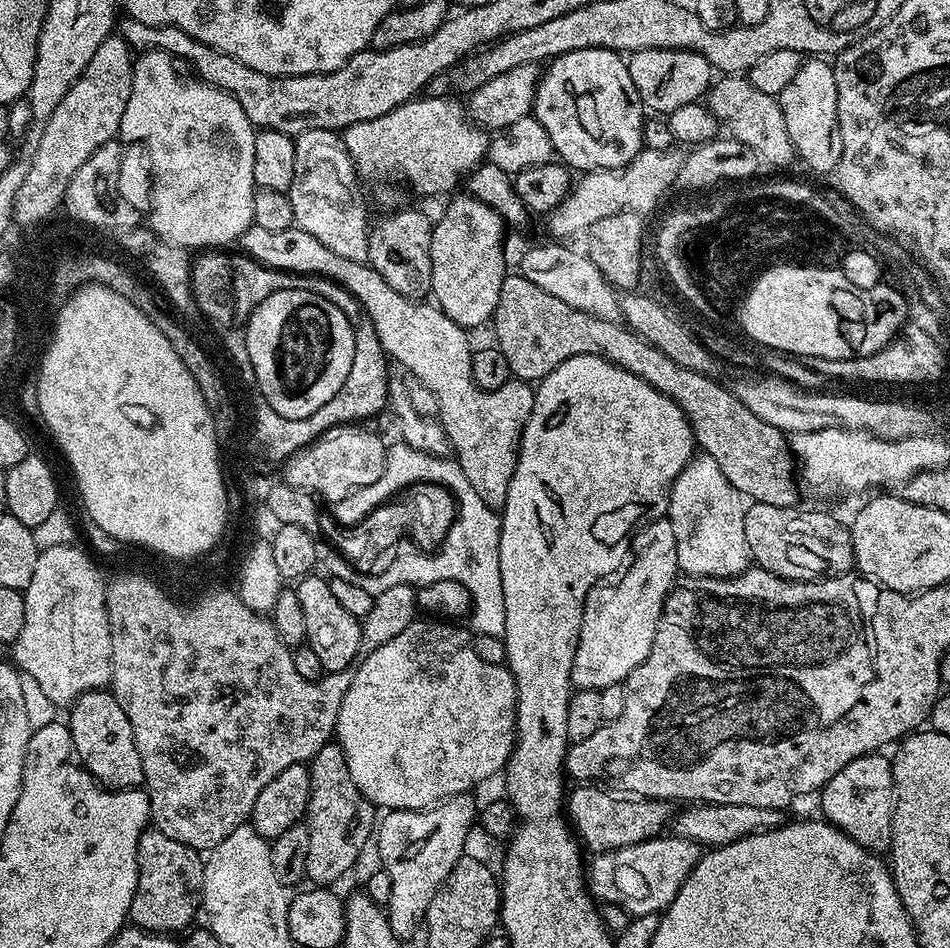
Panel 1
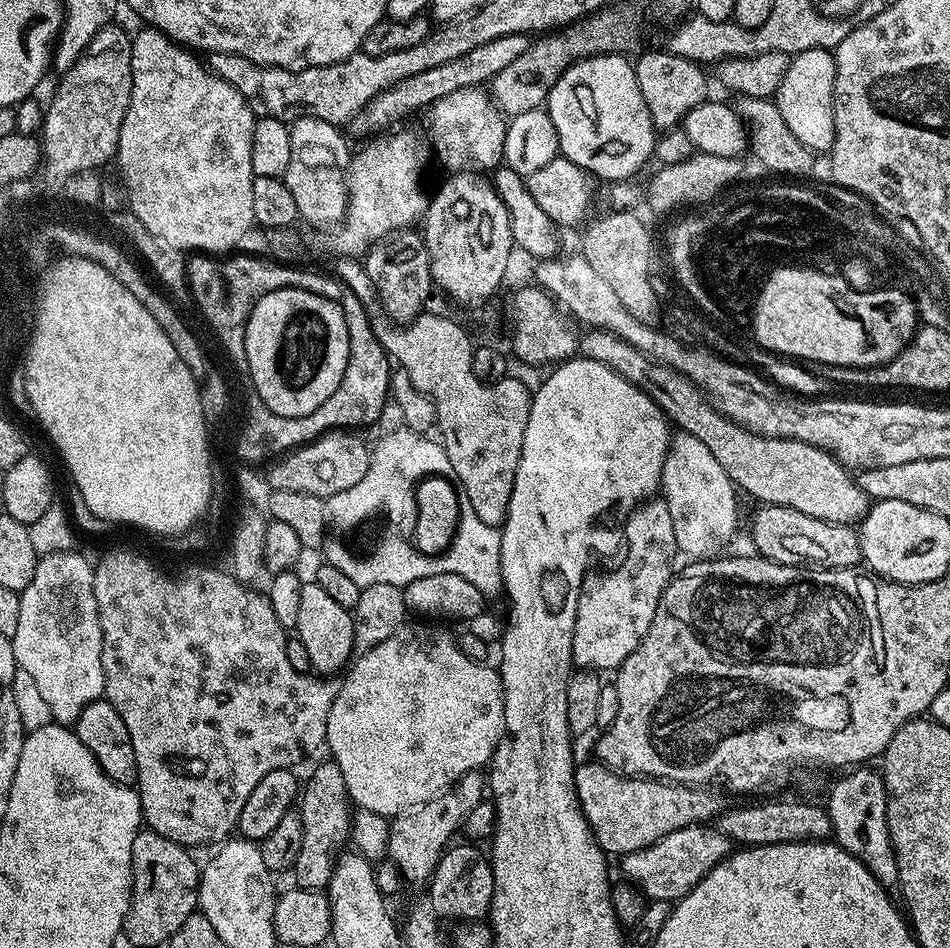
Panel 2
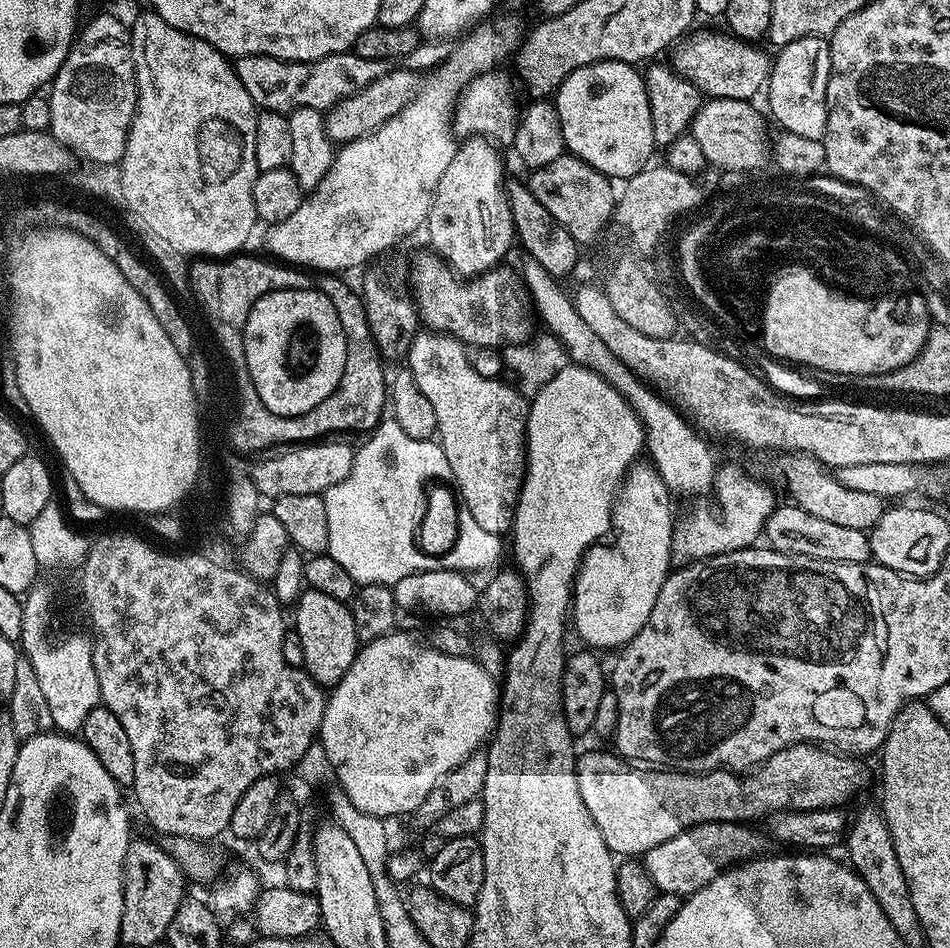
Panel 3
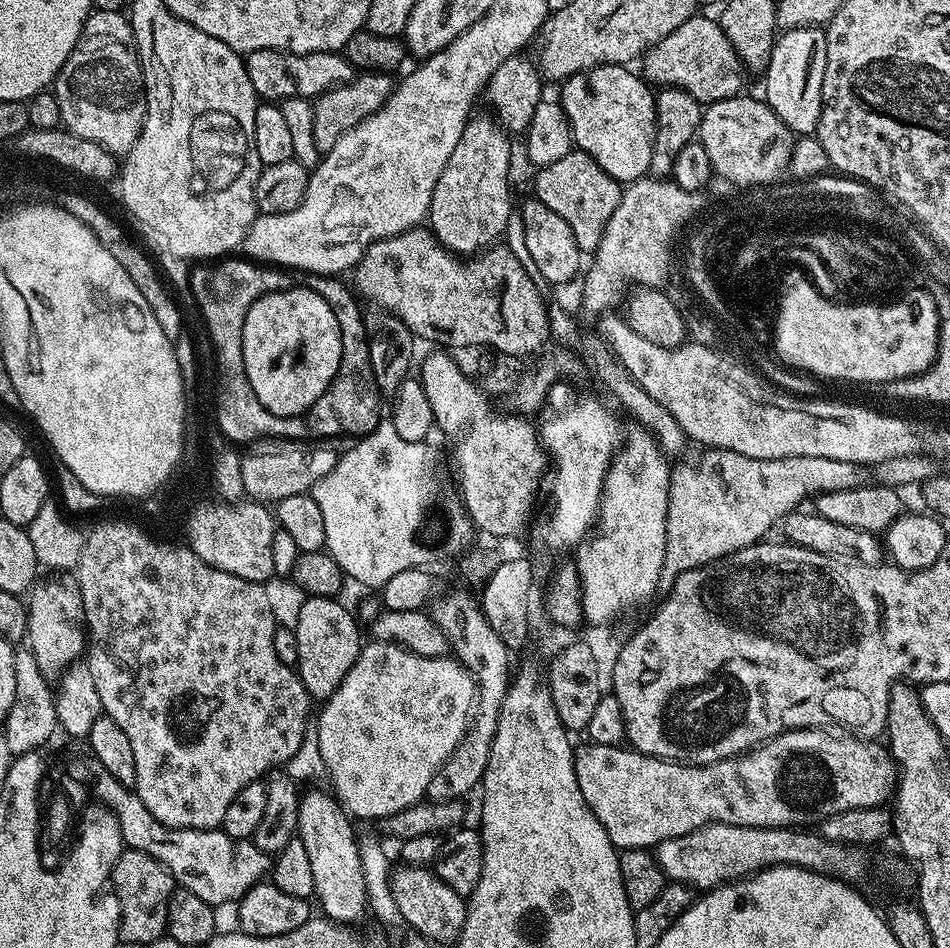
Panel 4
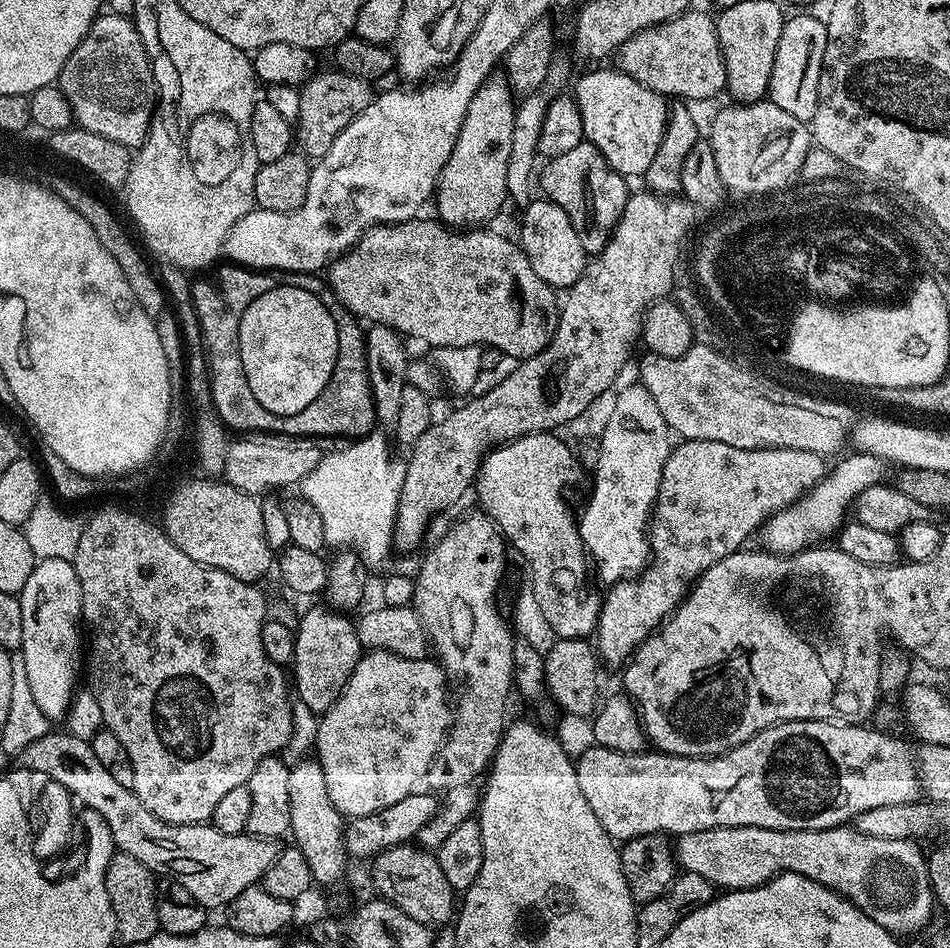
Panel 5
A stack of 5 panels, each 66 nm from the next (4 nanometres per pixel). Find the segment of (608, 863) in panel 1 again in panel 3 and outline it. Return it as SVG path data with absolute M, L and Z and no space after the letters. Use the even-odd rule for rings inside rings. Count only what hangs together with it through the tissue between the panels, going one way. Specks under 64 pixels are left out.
M710 822L682 830L682 834L674 834L674 838L662 842L662 846L654 846L654 850L644 853L642 863L646 874L650 874L657 893L690 897L702 890L702 886L718 878L718 874L724 869L743 864L745 860L754 860L765 851L765 837L760 837L750 828L753 827L742 822Z

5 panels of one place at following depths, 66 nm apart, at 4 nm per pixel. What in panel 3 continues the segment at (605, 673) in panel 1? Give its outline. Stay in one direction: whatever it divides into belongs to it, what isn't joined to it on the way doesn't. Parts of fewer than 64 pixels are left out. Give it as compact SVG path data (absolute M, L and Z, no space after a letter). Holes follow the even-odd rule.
M637 462L629 468L628 474L624 477L624 482L620 486L620 491L616 494L616 504L612 507L612 532L614 533L614 537L616 536L616 541L609 548L606 546L607 543L604 542L594 544L584 553L584 556L580 560L580 569L576 572L576 582L572 586L572 607L570 612L574 617L574 628L576 624L577 634L589 644L585 644L589 649L613 648L613 650L619 650L634 638L634 634L638 634L638 630L642 630L642 626L646 626L646 618L650 618L650 610L654 610L654 602L658 602L658 594L662 590L662 586L666 582L669 571L674 564L674 557L672 555L672 530L674 527L672 500L674 501L673 493L668 491L666 482L662 482L662 478L657 474L651 463Z

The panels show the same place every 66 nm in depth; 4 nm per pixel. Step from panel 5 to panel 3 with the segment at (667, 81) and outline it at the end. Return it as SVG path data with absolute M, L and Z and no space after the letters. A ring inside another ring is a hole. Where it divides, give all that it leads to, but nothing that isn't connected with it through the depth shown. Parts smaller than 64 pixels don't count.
M695 32L681 39L671 49L670 63L676 72L685 76L701 94L717 100L730 98L751 101L752 96L759 92L761 95L765 91L768 75L772 73L771 55L767 56L755 43L737 40L724 32Z

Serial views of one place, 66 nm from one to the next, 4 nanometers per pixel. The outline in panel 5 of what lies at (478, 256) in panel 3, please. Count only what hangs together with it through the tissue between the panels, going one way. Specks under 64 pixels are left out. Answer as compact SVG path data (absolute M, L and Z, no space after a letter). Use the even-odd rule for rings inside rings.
M493 74L478 86L478 94L470 98L462 130L454 142L454 150L436 181L434 193L435 215L441 224L453 230L476 230L500 212L509 199L507 192L507 166L510 161L514 120L518 107L508 78Z

